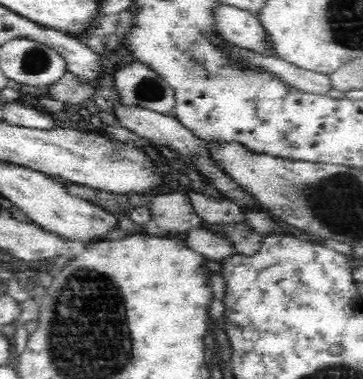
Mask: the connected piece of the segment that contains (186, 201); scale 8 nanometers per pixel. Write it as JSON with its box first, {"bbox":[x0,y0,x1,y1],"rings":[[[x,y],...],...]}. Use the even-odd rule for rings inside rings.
{"bbox":[150,191,204,234],"rings":[[[160,191],[155,193],[155,197],[150,204],[151,218],[155,220],[158,228],[166,234],[176,234],[181,232],[186,232],[192,228],[199,228],[199,226],[204,223],[202,217],[198,216],[194,211],[191,199],[187,193],[182,193],[179,191]]]}

